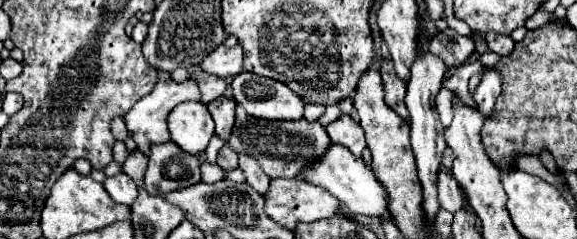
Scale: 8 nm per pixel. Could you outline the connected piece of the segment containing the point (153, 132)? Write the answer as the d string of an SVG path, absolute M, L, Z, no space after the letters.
M159 71L159 81L157 85L153 87L153 91L149 95L145 95L145 99L139 99L137 105L133 109L129 109L129 113L123 117L125 119L125 125L129 129L129 135L133 137L133 141L137 143L137 149L143 151L145 155L149 155L149 147L151 143L165 143L165 141L171 141L169 137L169 129L167 129L167 115L169 111L181 103L181 101L199 101L199 89L197 89L197 83L193 79L187 79L183 83L175 83L171 79L171 73L165 73L165 71Z

